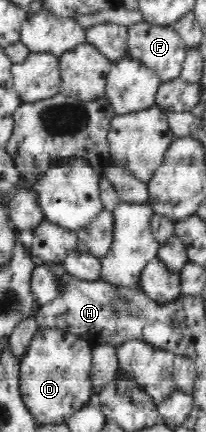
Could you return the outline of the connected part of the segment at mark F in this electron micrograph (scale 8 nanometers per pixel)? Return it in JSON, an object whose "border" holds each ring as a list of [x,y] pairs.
{"border":[[[141,21],[127,29],[127,54],[151,68],[162,82],[180,77],[187,46],[172,26]]]}

